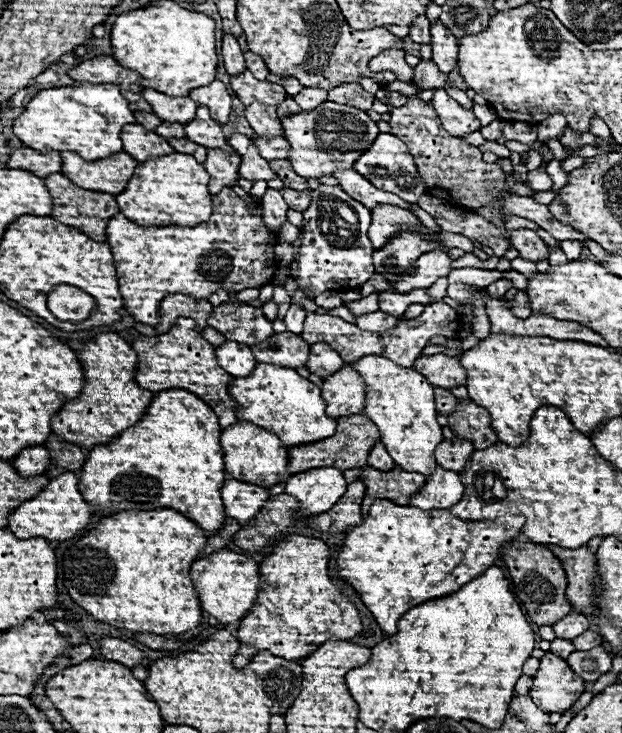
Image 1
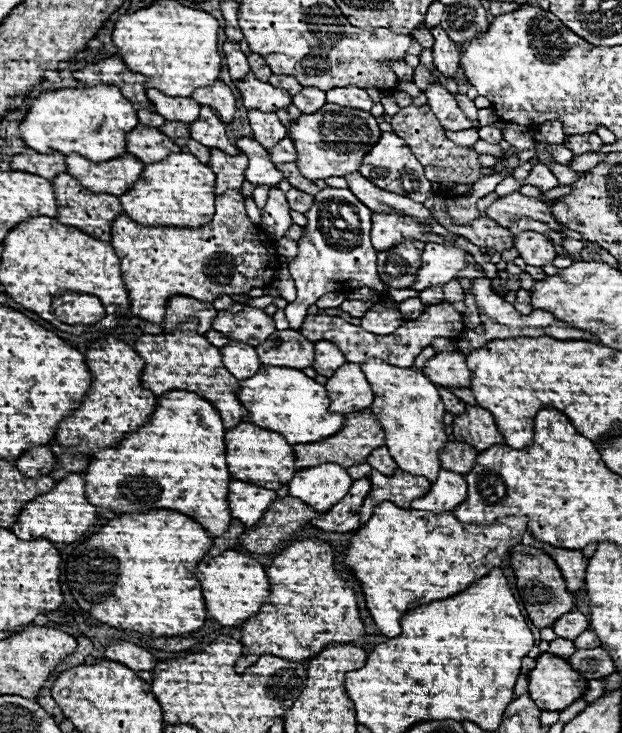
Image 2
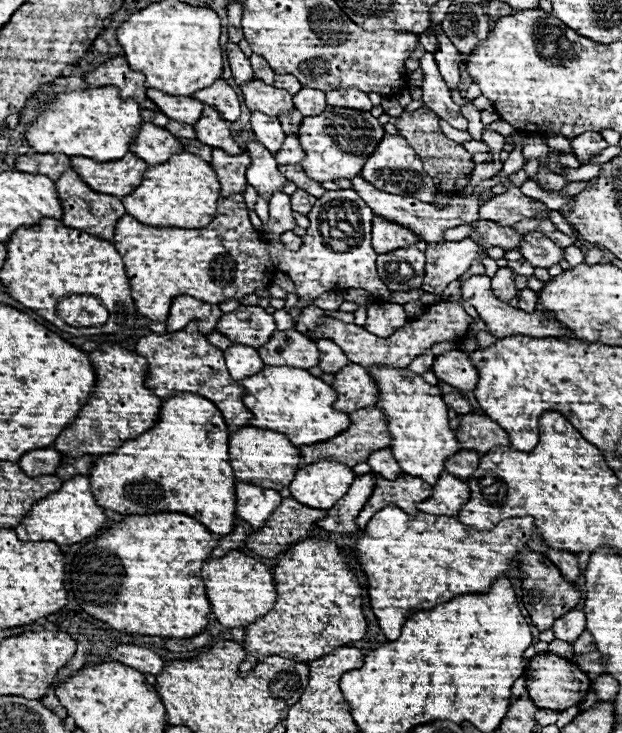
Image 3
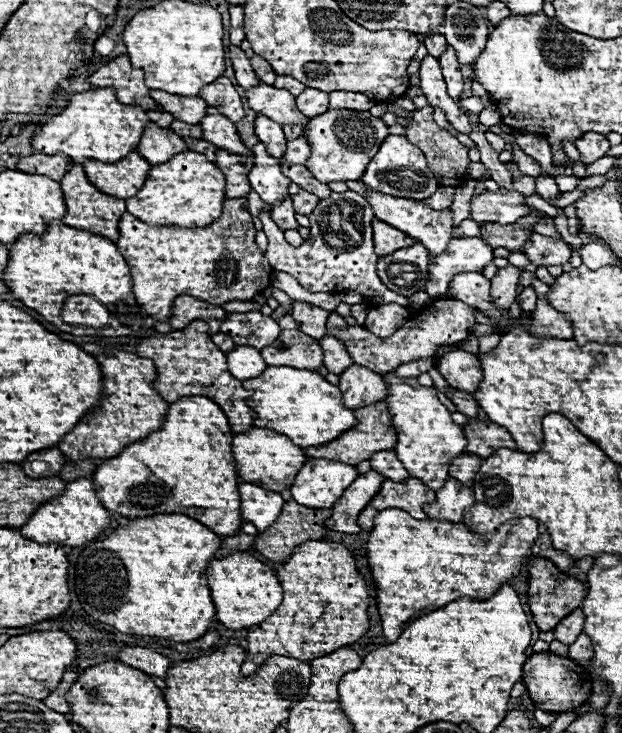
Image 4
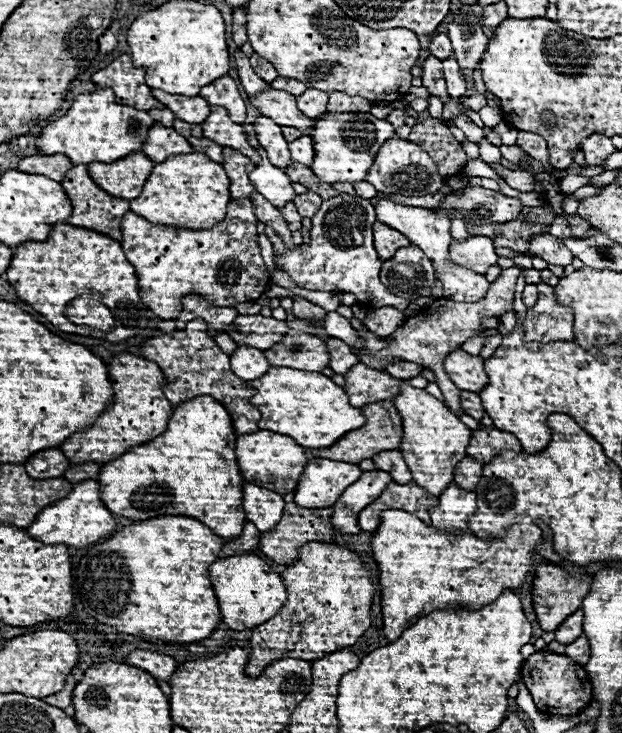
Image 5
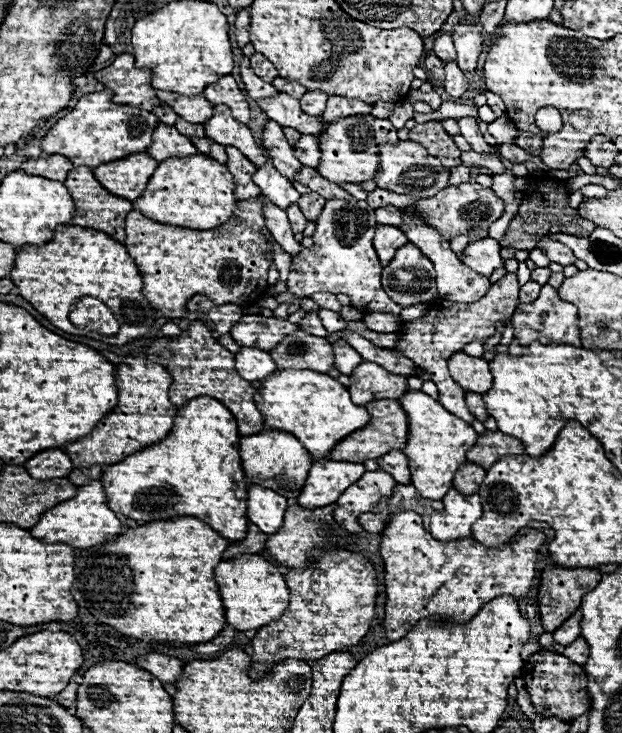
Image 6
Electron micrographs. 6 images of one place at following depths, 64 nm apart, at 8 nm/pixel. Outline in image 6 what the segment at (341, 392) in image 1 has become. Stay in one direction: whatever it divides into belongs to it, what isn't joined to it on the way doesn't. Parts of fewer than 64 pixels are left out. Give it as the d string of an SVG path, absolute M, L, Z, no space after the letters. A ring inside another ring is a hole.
M362 362L352 374L350 374L350 394L352 402L366 404L372 402L372 398L400 398L408 392L406 378L400 374L392 374L384 370L380 364L374 362Z

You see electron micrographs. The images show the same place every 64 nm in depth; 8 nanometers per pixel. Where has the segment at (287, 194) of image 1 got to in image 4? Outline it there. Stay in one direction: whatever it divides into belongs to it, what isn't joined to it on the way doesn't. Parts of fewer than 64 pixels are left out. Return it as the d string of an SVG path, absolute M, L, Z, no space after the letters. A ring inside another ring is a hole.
M300 190L298 194L292 196L292 202L294 202L294 210L296 210L298 214L310 216L312 210L318 206L320 198L316 198L314 194L310 194L310 192L306 192L306 190Z

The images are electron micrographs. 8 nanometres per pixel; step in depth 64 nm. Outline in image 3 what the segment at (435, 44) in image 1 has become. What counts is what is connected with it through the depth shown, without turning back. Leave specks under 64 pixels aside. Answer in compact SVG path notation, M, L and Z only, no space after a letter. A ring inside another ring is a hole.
M440 32L436 36L440 38L440 44L438 44L438 50L434 56L436 56L436 64L440 68L440 74L450 88L458 88L458 84L460 84L460 70L458 68L462 64L460 52L456 50L456 46L452 46L452 42L448 42L444 32Z

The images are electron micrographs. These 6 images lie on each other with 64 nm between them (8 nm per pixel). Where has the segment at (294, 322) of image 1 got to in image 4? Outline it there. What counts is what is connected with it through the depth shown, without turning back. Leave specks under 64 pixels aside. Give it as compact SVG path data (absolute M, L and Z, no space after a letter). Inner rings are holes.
M352 190L332 192L332 198L320 200L320 206L316 206L316 210L310 214L310 238L304 240L304 244L298 248L286 244L284 240L276 242L278 252L272 252L270 264L274 270L292 274L310 292L356 290L364 298L372 298L368 300L370 306L392 302L408 306L408 298L388 290L376 274L378 256L374 254L372 246L372 220L374 212L366 198L358 196ZM328 242L332 242L332 246Z

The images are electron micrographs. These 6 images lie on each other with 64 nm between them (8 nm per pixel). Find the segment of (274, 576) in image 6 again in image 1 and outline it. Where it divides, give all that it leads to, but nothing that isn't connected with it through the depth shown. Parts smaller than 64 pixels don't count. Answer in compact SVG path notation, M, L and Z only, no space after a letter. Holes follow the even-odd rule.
M220 550L212 556L200 558L198 562L192 564L190 568L192 582L198 590L198 598L202 608L214 616L220 624L238 624L252 608L256 602L256 594L260 592L262 578L258 570L258 562L254 562L248 556L230 552L230 550Z

